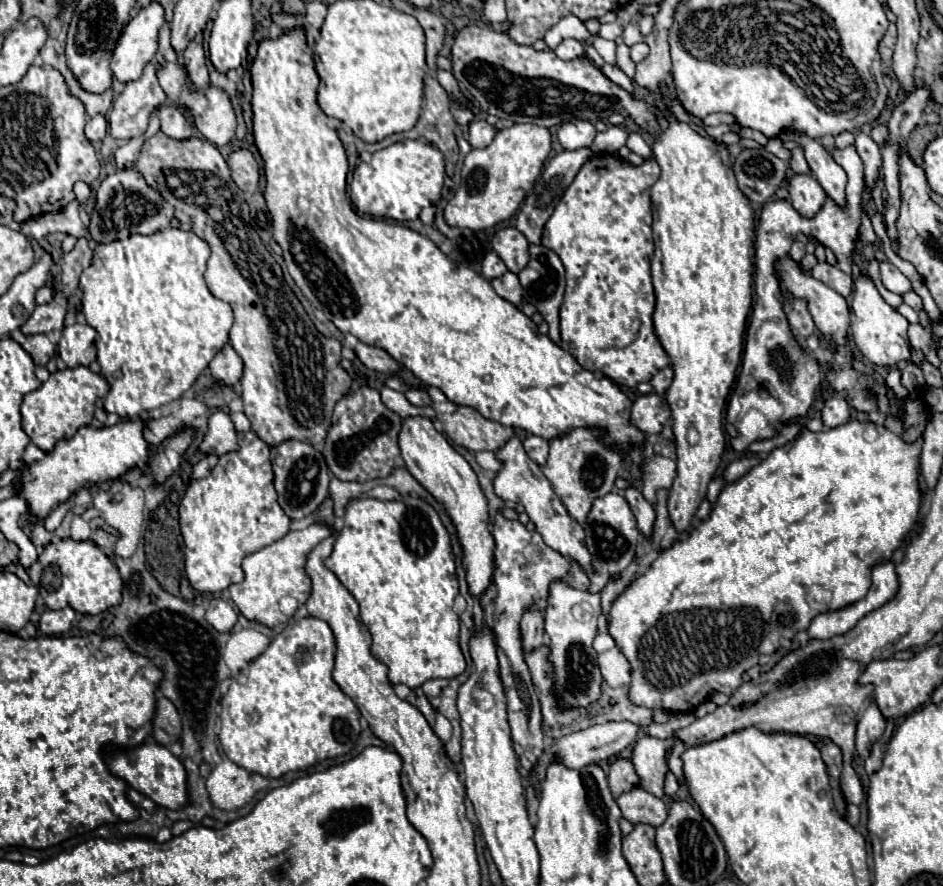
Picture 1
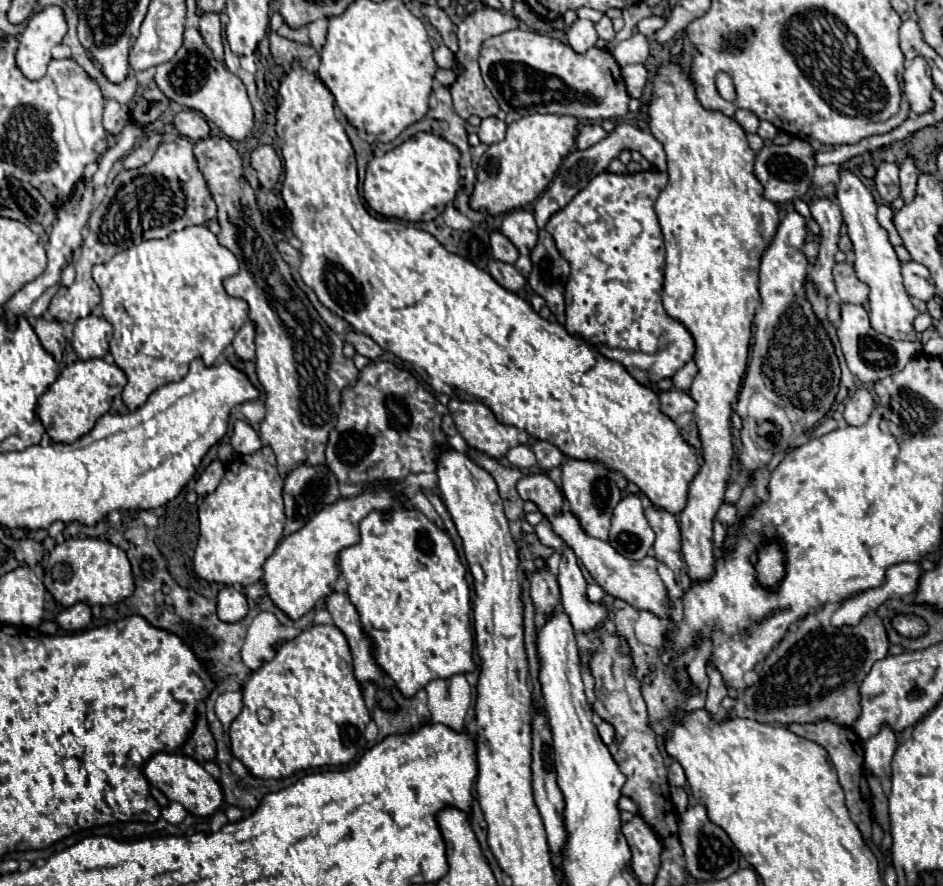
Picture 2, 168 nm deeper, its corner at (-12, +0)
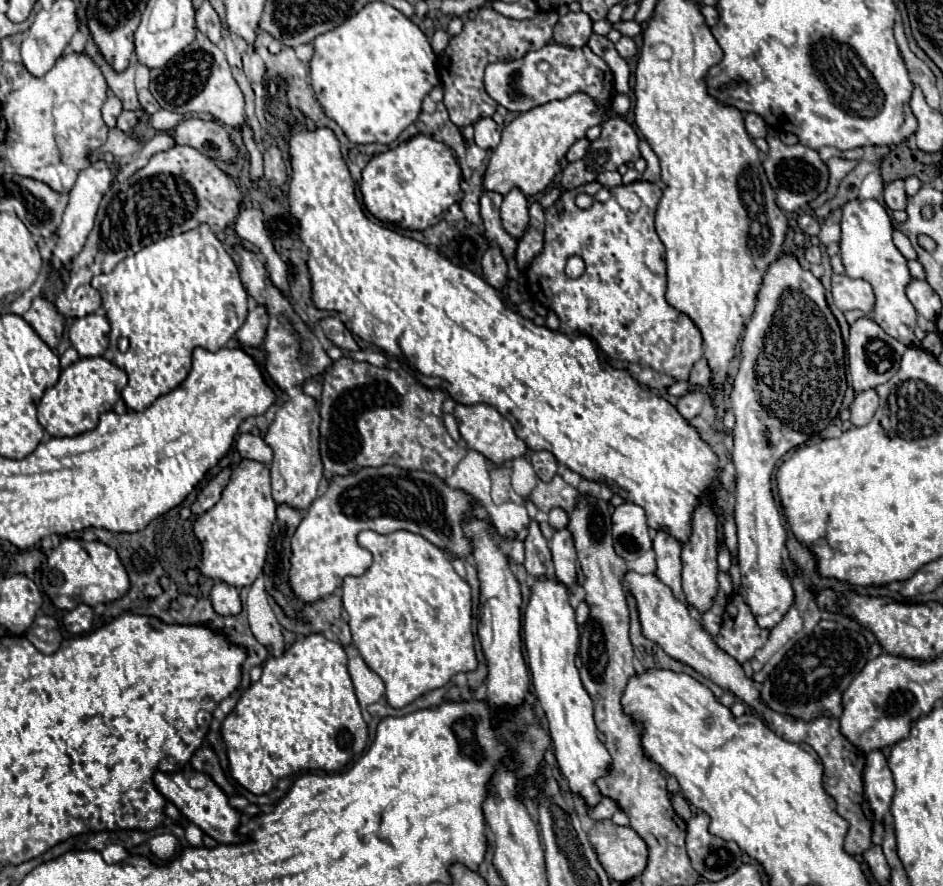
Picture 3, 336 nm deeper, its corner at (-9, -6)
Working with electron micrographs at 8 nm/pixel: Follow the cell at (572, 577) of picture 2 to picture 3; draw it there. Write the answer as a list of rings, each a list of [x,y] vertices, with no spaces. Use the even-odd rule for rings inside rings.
[[[568,527],[558,529],[554,533],[554,537],[550,539],[550,551],[552,551],[558,581],[562,581],[566,587],[574,587],[576,585],[576,549],[574,549],[574,539]]]

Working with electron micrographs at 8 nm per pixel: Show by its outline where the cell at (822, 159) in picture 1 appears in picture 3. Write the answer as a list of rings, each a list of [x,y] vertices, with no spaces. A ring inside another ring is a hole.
[[[850,201],[842,207],[842,261],[846,267],[846,275],[850,279],[864,279],[872,285],[876,295],[874,321],[894,339],[902,341],[906,347],[920,347],[920,341],[914,335],[916,329],[916,309],[906,297],[906,287],[912,281],[908,271],[906,257],[892,243],[892,221],[886,209],[874,201]]]

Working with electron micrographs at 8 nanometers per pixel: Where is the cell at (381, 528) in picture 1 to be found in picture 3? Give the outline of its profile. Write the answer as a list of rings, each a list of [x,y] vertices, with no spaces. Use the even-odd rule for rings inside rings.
[[[362,531],[358,545],[372,553],[374,563],[364,575],[344,579],[342,605],[348,613],[352,641],[360,655],[364,655],[366,665],[384,681],[388,703],[392,707],[404,707],[426,691],[446,685],[456,673],[474,671],[478,661],[472,635],[472,593],[470,585],[454,571],[450,555],[410,531],[394,531],[388,535]]]

